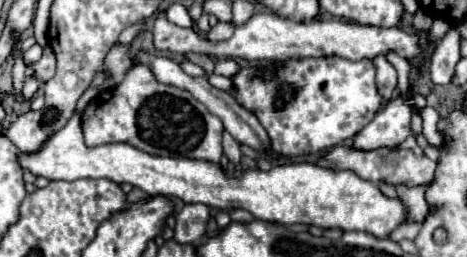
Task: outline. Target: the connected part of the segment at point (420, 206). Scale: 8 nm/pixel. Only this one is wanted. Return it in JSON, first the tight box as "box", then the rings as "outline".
{"box":[396,184,428,222],"outline":[[[398,184],[396,192],[398,198],[402,198],[410,210],[410,222],[422,222],[424,216],[428,214],[428,202],[424,198],[426,194],[426,184],[420,186],[406,186],[406,184]]]}

